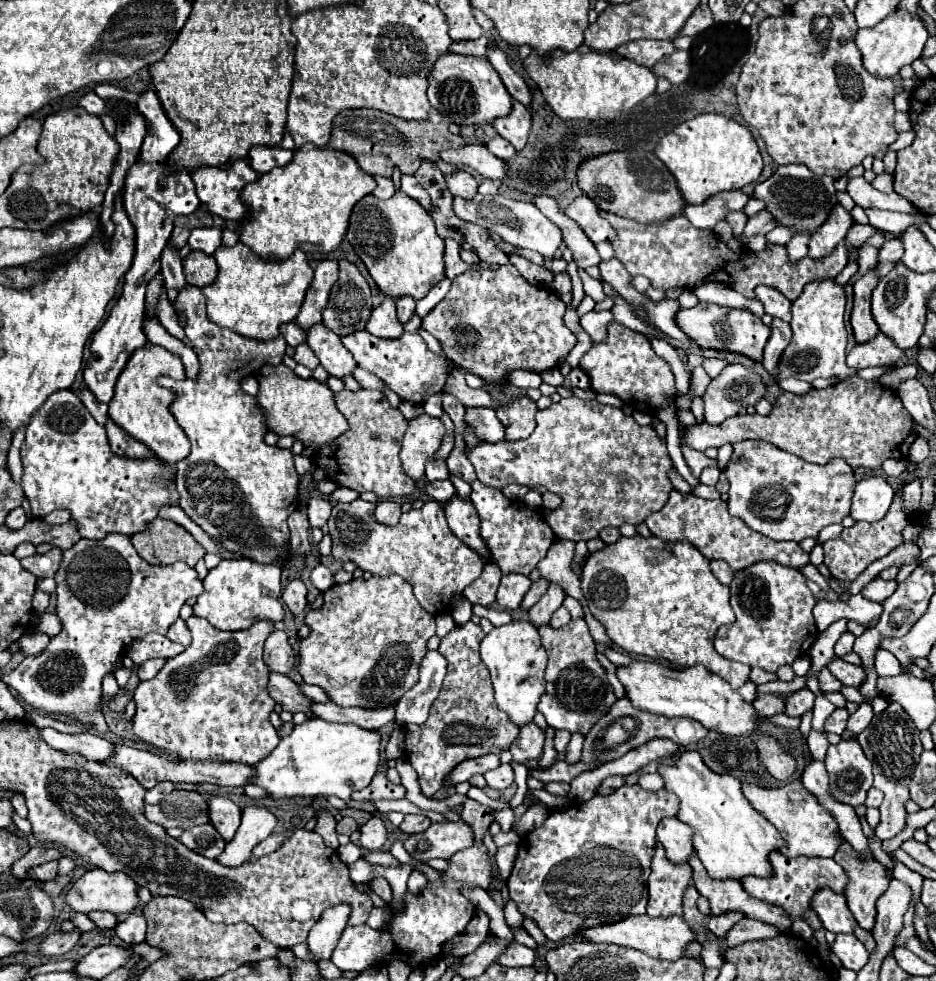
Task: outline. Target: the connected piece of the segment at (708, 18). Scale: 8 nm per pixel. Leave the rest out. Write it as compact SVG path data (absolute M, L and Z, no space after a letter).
M700 3L698 9L696 9L696 11L688 17L688 21L684 23L686 27L682 27L680 35L690 35L690 37L694 37L694 35L706 31L708 27L712 27L712 23L714 23L714 21L712 21L712 13L710 13L708 5L706 5L706 3Z

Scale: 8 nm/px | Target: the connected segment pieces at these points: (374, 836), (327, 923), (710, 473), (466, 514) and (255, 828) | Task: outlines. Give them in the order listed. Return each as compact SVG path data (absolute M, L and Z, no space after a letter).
M372 817L366 825L360 827L360 845L368 851L378 851L386 839L388 839L388 831L386 831L386 825L380 817Z
M340 903L336 907L330 907L328 911L324 911L324 915L318 919L318 923L312 927L312 931L308 933L308 939L306 939L306 945L310 951L310 961L318 963L322 959L332 957L332 951L344 931L344 927L348 925L348 915L350 915L348 903Z
M706 467L702 471L702 475L700 475L700 483L702 485L716 485L718 477L720 477L720 469L718 467Z
M456 495L456 499L448 499L448 503L444 505L444 511L446 511L448 527L454 531L454 535L460 541L464 541L468 547L478 551L480 555L490 557L484 541L480 539L480 531L478 531L480 521L478 521L476 509L472 507L472 501Z
M246 807L242 811L242 823L236 835L226 843L220 859L226 867L240 867L250 859L252 849L264 841L276 827L276 817L266 807Z

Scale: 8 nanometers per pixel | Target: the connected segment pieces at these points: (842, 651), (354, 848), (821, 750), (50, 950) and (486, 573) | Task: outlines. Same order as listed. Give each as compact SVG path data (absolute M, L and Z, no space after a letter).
M844 633L840 639L838 639L838 643L836 643L836 647L834 647L834 651L836 651L836 655L838 657L842 657L842 655L846 655L846 653L850 653L852 651L852 643L854 643L854 635L852 633Z
M348 843L348 845L338 847L338 855L340 855L340 859L342 859L346 865L352 865L356 859L362 857L362 849L360 849L358 845L354 845L354 843Z
M812 729L810 731L810 735L808 735L808 749L810 749L810 753L812 753L812 757L814 759L818 759L818 761L822 761L824 759L824 755L826 755L826 749L828 749L828 739L826 739L826 733L824 731L816 731L816 729Z
M72 929L70 933L64 933L64 931L56 931L52 935L48 935L42 945L40 945L40 951L46 955L46 957L54 957L54 955L64 955L68 953L80 939L80 929Z
M488 563L484 567L482 575L464 589L464 597L472 605L484 605L484 607L488 607L488 605L492 605L496 601L496 589L498 589L500 579L502 579L500 569L494 563Z

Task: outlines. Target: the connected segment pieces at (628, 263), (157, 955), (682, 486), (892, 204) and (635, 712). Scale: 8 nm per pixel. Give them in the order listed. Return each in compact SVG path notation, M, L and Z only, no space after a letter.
M600 211L600 215L604 215L604 219L608 219L616 231L612 247L614 255L624 263L626 271L632 277L648 277L652 287L662 291L668 291L672 287L692 289L702 283L724 283L730 289L742 293L744 297L756 299L754 289L758 285L768 285L784 293L790 301L794 301L802 293L802 287L806 283L814 279L834 279L848 263L848 249L844 243L840 243L840 247L836 247L832 255L824 255L824 259L810 259L806 255L804 259L792 263L788 259L786 245L766 241L766 249L760 253L748 247L744 247L742 251L732 251L726 241L722 241L718 235L692 227L692 223L688 223L688 219L684 219L682 215L668 219L660 225L634 223L630 219L622 219L606 211Z
M146 942L138 945L132 945L131 949L149 963L160 959L166 954L165 950L149 946Z
M675 468L670 472L669 477L675 489L680 491L684 495L688 495L691 493L690 485L682 478L682 476Z
M852 177L848 181L848 195L854 199L860 207L874 207L874 209L888 209L898 213L918 213L908 199L896 195L896 193L880 193L876 191L864 177Z
M622 697L612 705L612 709L586 735L584 749L582 749L582 761L584 763L592 763L596 759L614 761L614 759L622 757L624 753L628 753L630 749L634 749L654 737L666 737L666 739L672 739L674 743L686 747L690 743L700 741L706 733L708 733L708 729L704 729L694 719L688 719L688 717L666 719L662 715L652 715L650 711L640 711L638 707L632 707L632 703L628 703L628 699Z

